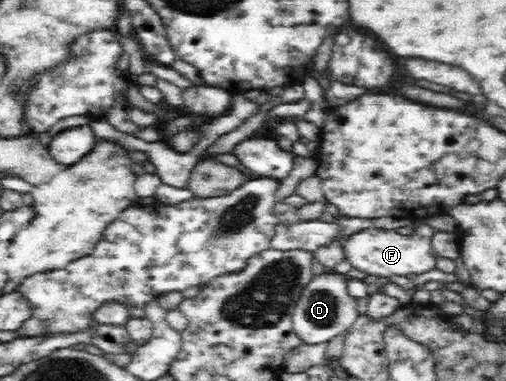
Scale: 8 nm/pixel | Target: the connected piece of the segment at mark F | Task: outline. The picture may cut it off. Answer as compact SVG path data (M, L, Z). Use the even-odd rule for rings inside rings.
M411 226L414 228L410 236L401 235L397 231L370 228L361 230L343 240L344 257L355 270L371 274L371 276L407 276L407 274L423 274L436 268L436 257L433 253L431 236L433 228L429 226Z

